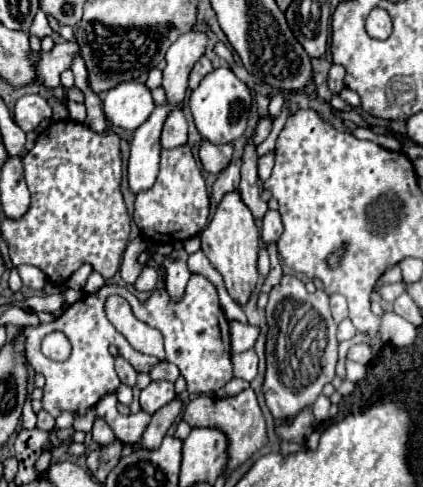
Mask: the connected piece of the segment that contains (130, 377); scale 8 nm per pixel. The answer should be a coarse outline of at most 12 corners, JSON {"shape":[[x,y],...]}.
{"shape":[[109,348],[115,356],[115,370],[121,382],[135,386],[137,372],[119,354],[119,348]]}

